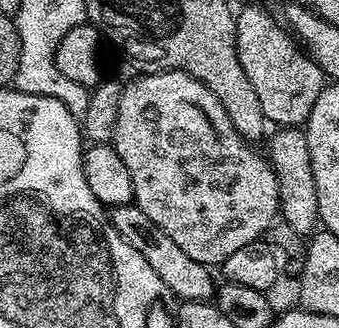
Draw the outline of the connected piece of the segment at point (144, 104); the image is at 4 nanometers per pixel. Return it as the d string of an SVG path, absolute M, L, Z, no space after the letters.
M174 69L145 71L142 74L142 77L133 77L129 82L126 80L121 86L119 119L115 119L115 135L111 142L113 150L119 155L119 159L123 159L123 163L127 163L127 171L131 171L133 200L139 207L139 211L143 211L143 215L147 215L147 219L151 219L151 223L155 223L159 231L164 231L179 246L179 251L191 255L191 259L199 263L219 267L225 262L227 255L239 251L239 247L247 247L253 241L262 240L270 225L278 220L281 204L279 203L277 176L273 166L269 164L268 156L262 150L260 153L259 150L252 149L249 146L252 144L243 135L239 135L239 131L235 131L235 123L227 119L227 111L223 111L223 103L215 99L213 92L202 81Z

